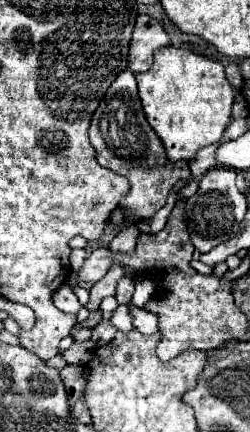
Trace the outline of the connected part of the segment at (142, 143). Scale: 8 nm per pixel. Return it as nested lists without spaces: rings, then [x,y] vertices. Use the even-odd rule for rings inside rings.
[[[126,69],[116,77],[116,81],[106,91],[106,97],[100,101],[92,125],[90,125],[90,141],[98,153],[98,163],[118,175],[126,175],[130,179],[130,193],[122,199],[122,207],[126,207],[128,215],[136,215],[142,219],[152,217],[158,209],[166,205],[166,197],[172,191],[174,183],[182,177],[190,177],[190,169],[186,161],[172,163],[164,149],[162,141],[148,125],[144,111],[140,107],[138,87],[134,75]]]

